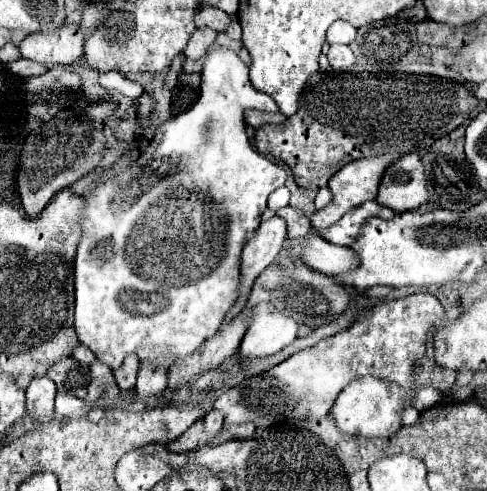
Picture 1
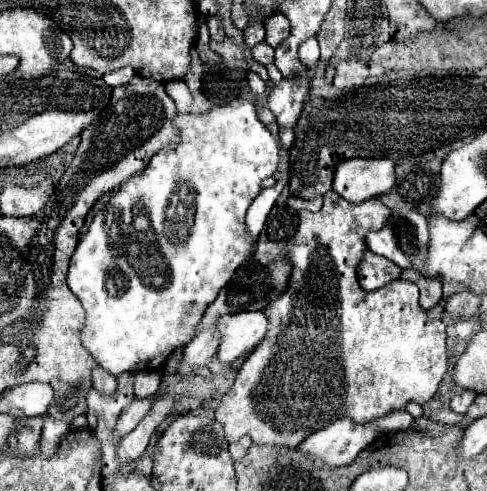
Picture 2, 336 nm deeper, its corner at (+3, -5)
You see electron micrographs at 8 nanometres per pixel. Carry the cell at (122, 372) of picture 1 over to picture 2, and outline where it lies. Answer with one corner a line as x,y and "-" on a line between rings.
160,370
136,372
136,376
134,376
134,394
138,398
150,398
158,392
160,382
162,382
162,372

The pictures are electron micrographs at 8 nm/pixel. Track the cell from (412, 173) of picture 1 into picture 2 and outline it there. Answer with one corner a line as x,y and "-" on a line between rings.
350,158
336,164
332,188
350,202
370,200
394,188
394,162
388,158

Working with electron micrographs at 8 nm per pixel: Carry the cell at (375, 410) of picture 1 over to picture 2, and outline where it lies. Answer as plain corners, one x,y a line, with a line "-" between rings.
342,418
342,420
336,420
336,422
332,422
330,426
322,428
322,430
316,430
314,434
310,434
298,448
300,448
302,454
320,458
330,468
338,468
338,466
350,464
366,446
370,446
374,442
376,436
378,436
378,430
374,426
354,424
352,420

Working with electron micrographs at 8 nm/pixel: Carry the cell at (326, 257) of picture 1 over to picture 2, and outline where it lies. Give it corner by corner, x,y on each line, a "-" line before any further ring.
370,250
364,254
360,268
358,268
358,280
364,290
378,290
378,288
398,280
400,274
402,274
402,268
398,268
394,262
382,258

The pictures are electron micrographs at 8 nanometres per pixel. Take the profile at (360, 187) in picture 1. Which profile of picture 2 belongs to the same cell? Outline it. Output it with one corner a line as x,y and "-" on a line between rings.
332,190
324,196
320,212
300,210
298,218
298,230
286,246
292,264
288,288
262,310
270,322
268,332
238,370
230,392
216,410
228,442
250,436
254,444
296,448
308,434
342,416
364,424
388,412
404,410
408,402
426,404
446,374
446,324
426,324
426,310
418,304
418,288
398,280
376,292
366,292
358,284
356,270
366,252
366,234
380,230
390,218
390,210
378,198
352,204

